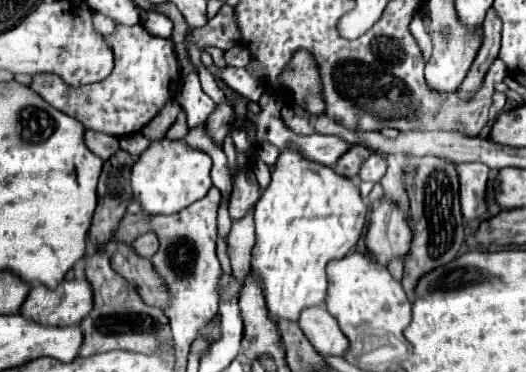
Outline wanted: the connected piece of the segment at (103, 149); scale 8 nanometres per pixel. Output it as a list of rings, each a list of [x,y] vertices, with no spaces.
[[[87,129],[87,131],[85,131],[85,145],[87,145],[95,155],[99,155],[101,159],[109,159],[109,157],[119,149],[119,137]]]

